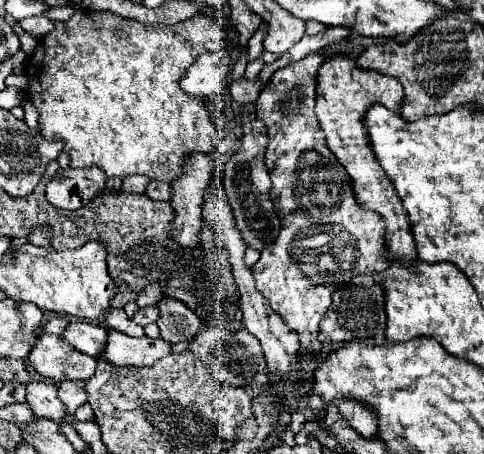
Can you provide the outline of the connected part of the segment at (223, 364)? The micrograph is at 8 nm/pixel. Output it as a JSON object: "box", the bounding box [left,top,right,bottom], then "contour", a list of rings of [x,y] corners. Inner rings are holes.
{"box":[190,328,268,398],"contour":[[[208,328],[200,332],[190,348],[202,362],[210,366],[210,376],[220,382],[220,384],[234,384],[234,386],[246,386],[252,398],[260,394],[260,390],[268,388],[268,378],[266,378],[266,360],[260,342],[246,332],[244,328],[230,332],[228,328]]]}

